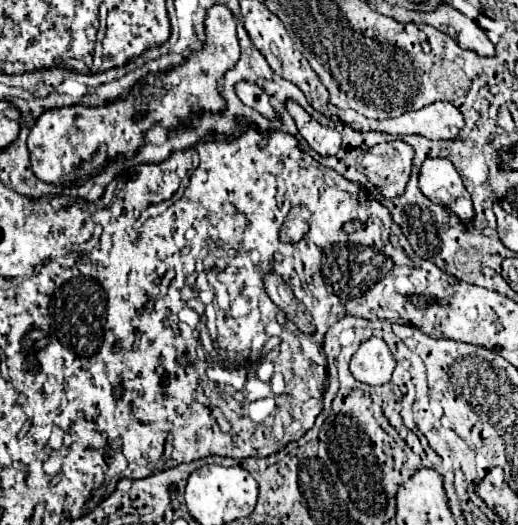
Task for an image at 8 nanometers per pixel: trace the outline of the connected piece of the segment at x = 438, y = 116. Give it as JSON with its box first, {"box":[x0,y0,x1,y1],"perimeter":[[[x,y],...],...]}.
{"box":[362,102,462,140],"perimeter":[[[434,102],[422,110],[406,112],[390,120],[368,120],[362,116],[362,128],[390,134],[420,134],[432,140],[454,138],[462,126],[462,114],[450,102]]]}

